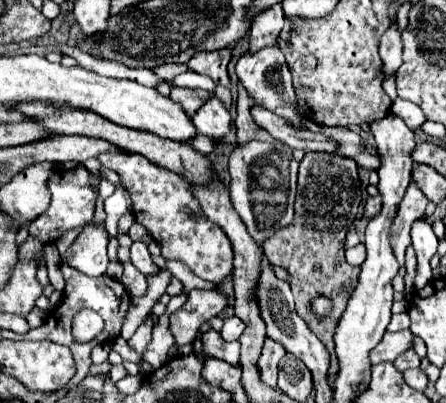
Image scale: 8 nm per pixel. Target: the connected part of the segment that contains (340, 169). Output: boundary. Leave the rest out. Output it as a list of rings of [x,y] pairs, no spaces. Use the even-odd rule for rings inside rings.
[[[307,152],[299,166],[295,218],[289,226],[279,228],[269,240],[263,242],[263,254],[269,258],[269,262],[289,272],[287,282],[295,296],[297,314],[307,322],[309,330],[327,346],[331,354],[329,384],[339,372],[335,346],[331,346],[331,340],[335,334],[335,326],[345,310],[345,304],[357,286],[359,276],[359,266],[347,264],[343,248],[347,230],[357,216],[359,202],[361,182],[357,174],[357,164],[353,164],[353,160],[327,152]],[[315,296],[329,296],[329,300],[333,300],[333,312],[329,312],[325,320],[321,320],[321,316],[313,316],[313,310],[309,308]]]

